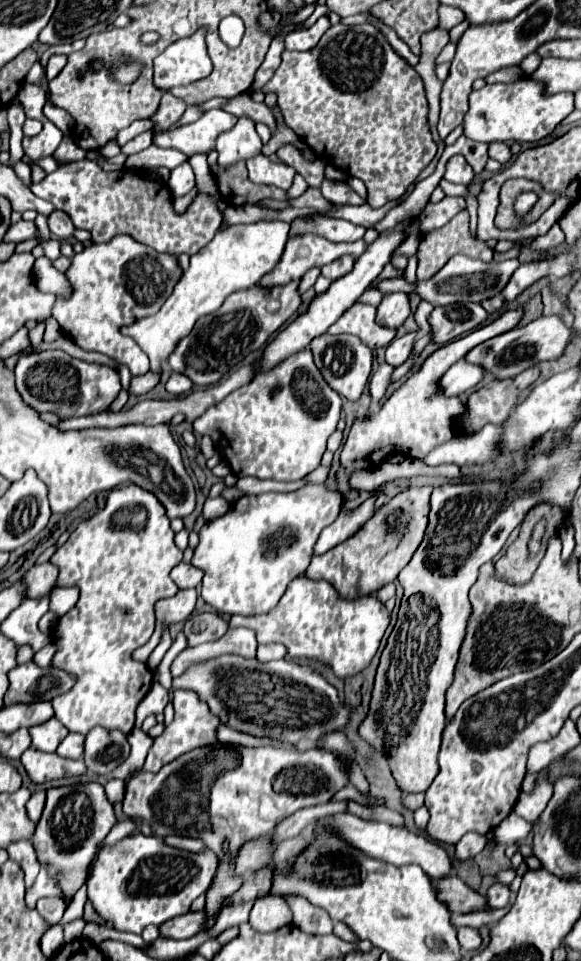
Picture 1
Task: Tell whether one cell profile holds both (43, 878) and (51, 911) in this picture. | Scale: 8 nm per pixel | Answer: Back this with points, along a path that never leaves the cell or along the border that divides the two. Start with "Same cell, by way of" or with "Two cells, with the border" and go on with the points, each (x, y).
Two cells, with the border (35, 910), (35, 906), (41, 898), (55, 897), (62, 899)

